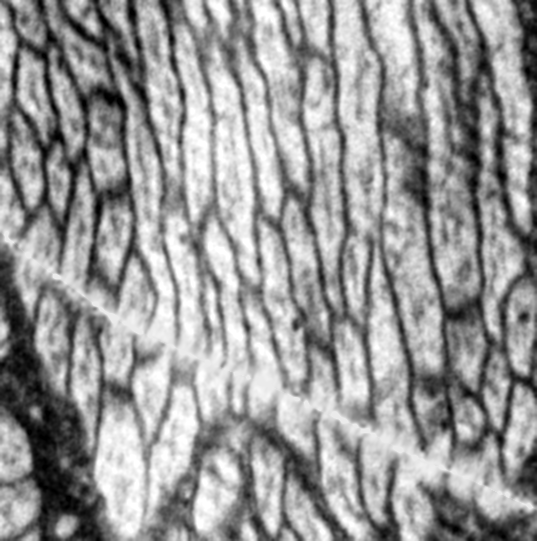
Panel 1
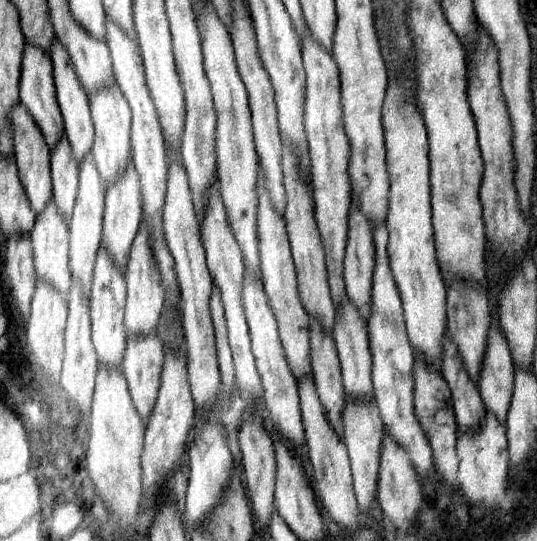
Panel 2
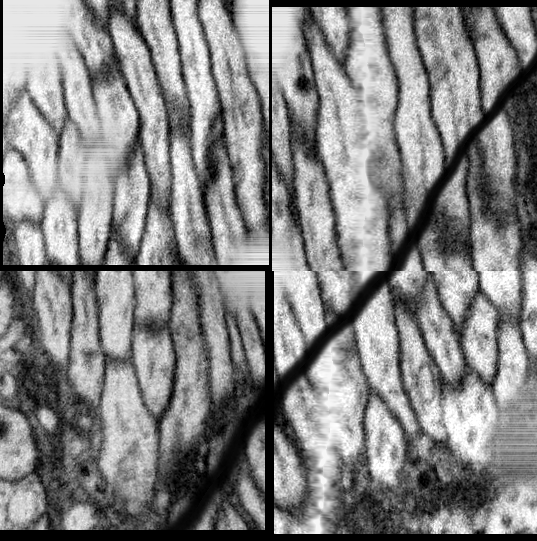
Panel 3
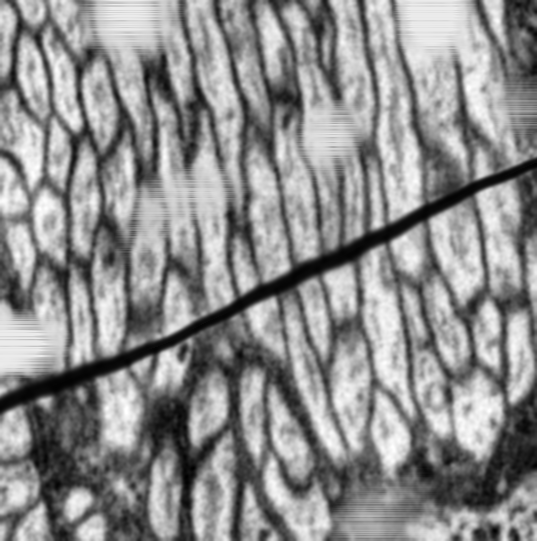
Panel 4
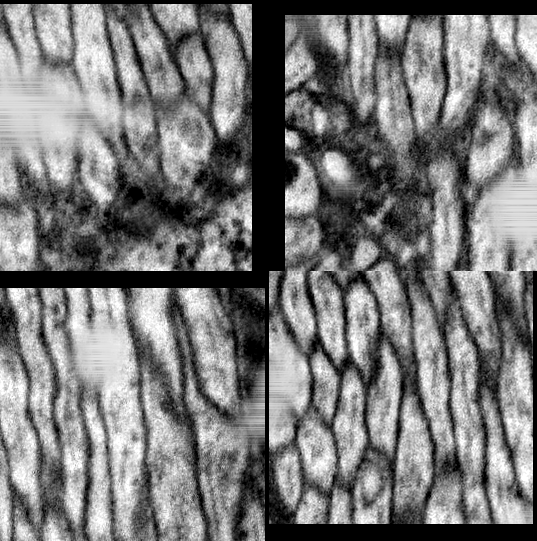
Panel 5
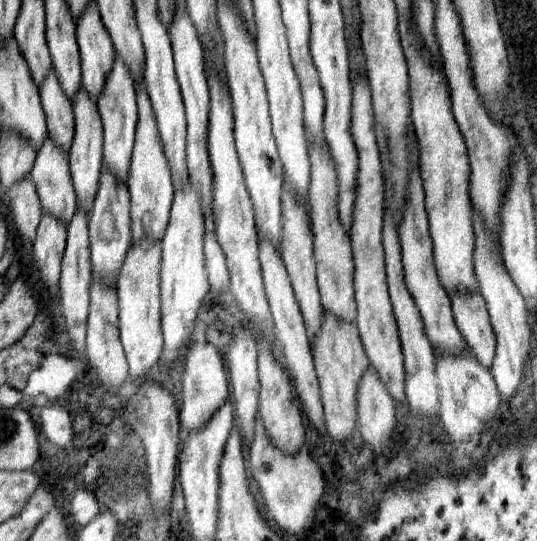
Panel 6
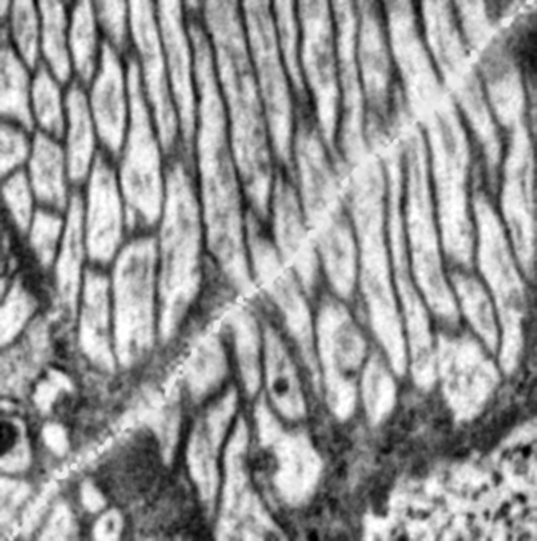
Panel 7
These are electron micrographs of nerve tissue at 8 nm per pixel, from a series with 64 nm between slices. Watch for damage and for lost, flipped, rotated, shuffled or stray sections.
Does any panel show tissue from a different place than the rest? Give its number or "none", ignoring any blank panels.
none

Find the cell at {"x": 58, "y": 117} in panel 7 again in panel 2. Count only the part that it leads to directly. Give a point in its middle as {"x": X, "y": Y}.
{"x": 64, "y": 170}

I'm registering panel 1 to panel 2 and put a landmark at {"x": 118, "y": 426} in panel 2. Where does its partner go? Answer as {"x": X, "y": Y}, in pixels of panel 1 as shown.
{"x": 124, "y": 429}

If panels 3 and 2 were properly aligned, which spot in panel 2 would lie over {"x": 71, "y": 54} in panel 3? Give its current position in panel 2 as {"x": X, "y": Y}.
{"x": 63, "y": 50}

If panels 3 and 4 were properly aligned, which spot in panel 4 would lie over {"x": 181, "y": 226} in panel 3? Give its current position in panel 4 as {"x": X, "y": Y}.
{"x": 172, "y": 240}

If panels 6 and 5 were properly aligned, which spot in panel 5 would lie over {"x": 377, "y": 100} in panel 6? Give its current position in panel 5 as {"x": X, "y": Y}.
{"x": 104, "y": 387}

